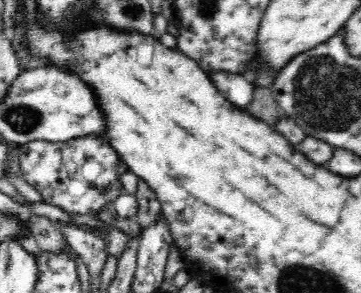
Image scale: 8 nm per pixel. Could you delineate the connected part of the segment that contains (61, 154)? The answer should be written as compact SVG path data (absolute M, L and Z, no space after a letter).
M87 134L79 138L71 138L65 142L47 142L32 140L19 145L19 170L29 185L41 193L44 202L53 204L60 209L78 215L99 213L103 208L110 207L121 193L117 152L111 147L107 138L100 134Z

